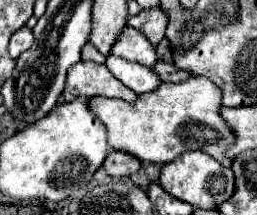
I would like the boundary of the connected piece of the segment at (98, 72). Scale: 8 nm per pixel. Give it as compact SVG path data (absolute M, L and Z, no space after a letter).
M79 61L67 71L67 85L63 91L65 101L73 101L77 97L117 97L127 103L133 103L137 93L119 83L105 65L93 61Z

